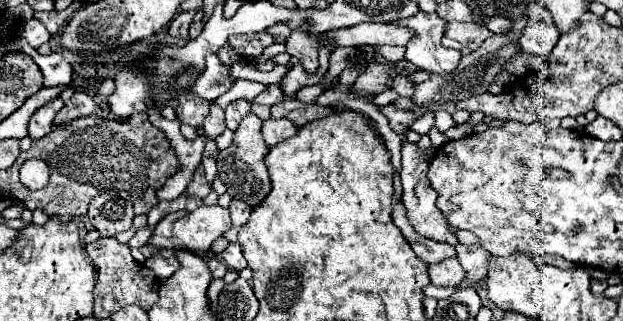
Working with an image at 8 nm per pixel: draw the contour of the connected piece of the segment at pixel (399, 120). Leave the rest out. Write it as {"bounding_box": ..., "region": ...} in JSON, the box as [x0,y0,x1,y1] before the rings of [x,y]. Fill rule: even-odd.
{"bounding_box":[381,106,415,134],"region":[[[383,106],[381,112],[389,118],[391,128],[397,134],[403,134],[407,128],[411,128],[411,124],[415,122],[415,114],[413,112],[405,112],[405,110],[397,110],[395,106]]]}

